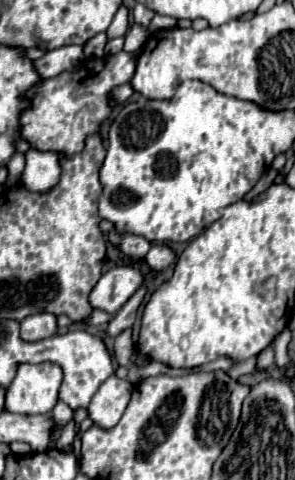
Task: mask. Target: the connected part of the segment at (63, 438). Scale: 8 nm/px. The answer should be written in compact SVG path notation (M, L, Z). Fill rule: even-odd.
M70 421L66 424L65 428L63 429L63 432L61 433L61 436L59 437L59 440L57 441L57 448L62 449L63 447L73 444L75 437L75 423L74 421Z

